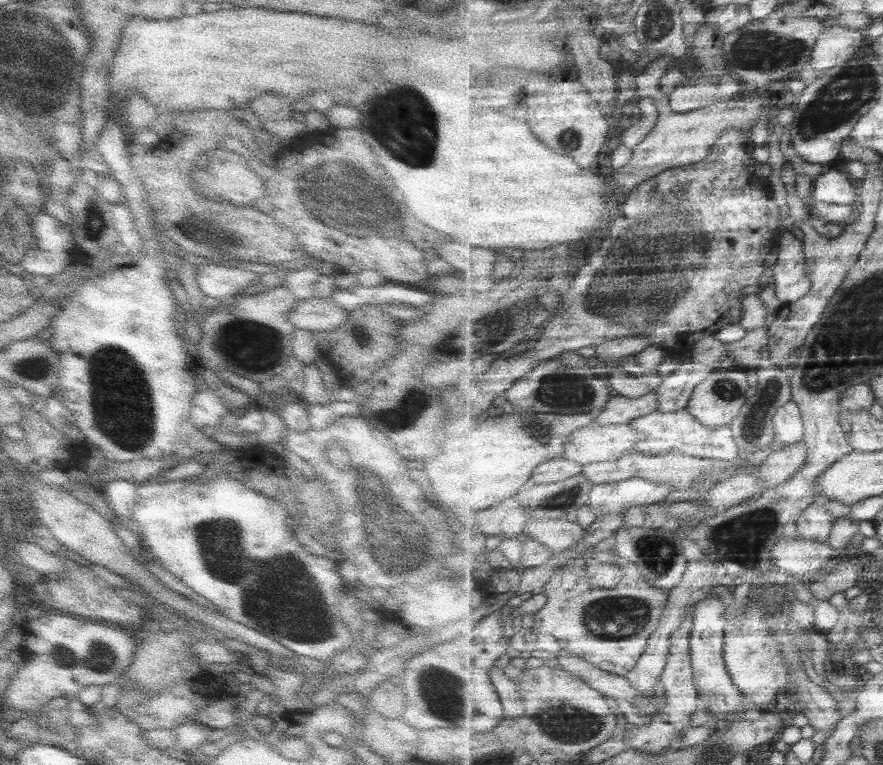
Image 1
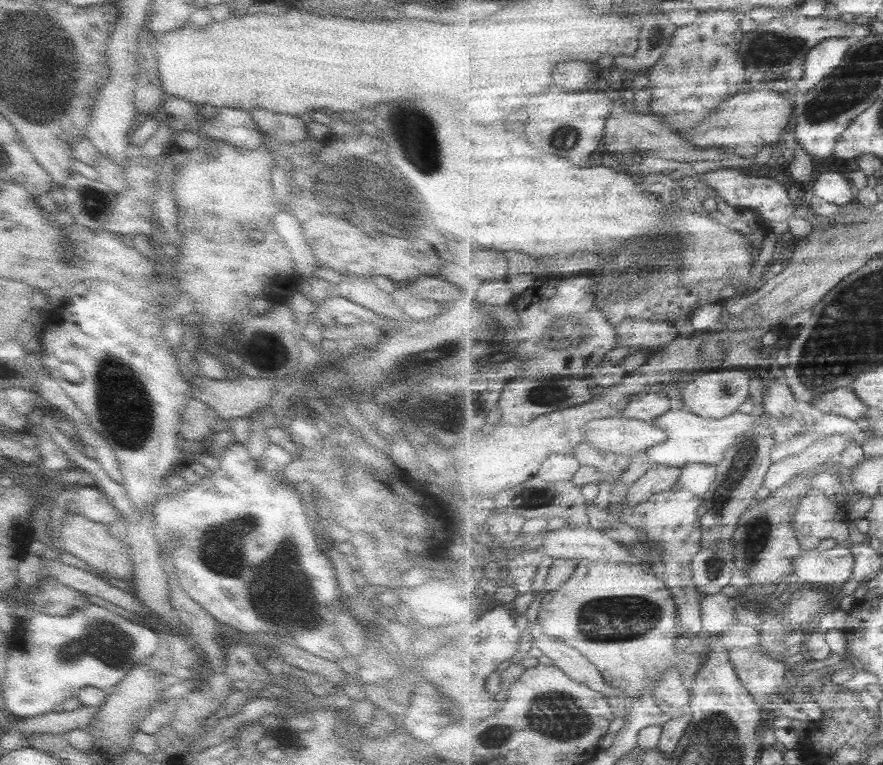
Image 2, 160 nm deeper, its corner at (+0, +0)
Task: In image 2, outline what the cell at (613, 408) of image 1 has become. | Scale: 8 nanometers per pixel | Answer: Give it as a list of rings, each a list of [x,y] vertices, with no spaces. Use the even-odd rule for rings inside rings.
[[[661,391],[636,396],[620,416],[651,421],[674,408],[674,400]]]

